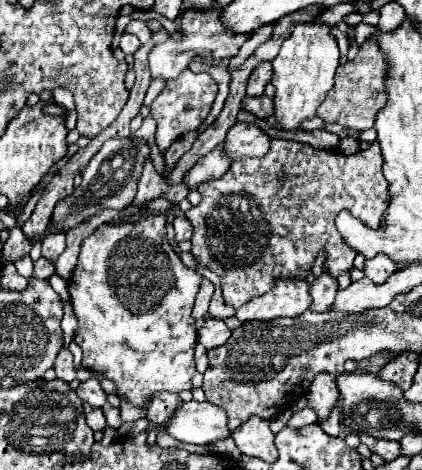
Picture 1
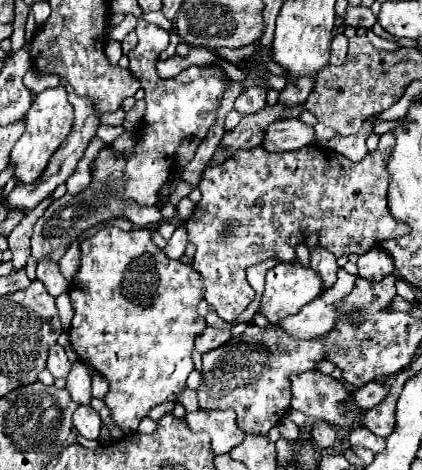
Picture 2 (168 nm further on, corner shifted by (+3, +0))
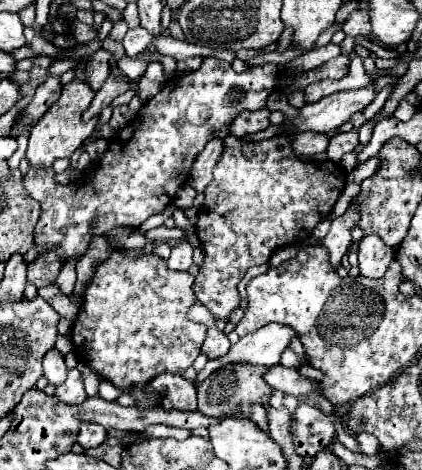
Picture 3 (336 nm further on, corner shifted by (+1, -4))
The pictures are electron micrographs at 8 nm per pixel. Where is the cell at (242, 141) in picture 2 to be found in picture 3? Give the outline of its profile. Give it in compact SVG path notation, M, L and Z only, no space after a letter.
M373 84L359 90L337 92L315 104L305 104L301 108L301 118L287 122L291 122L297 128L297 132L331 132L339 128L343 122L347 122L355 112L367 108L375 100L375 96L377 90Z

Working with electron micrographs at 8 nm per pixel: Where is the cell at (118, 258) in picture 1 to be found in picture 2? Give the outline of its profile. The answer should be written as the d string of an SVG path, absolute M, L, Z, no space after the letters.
M105 226L103 230L99 230L95 236L91 236L89 240L85 240L81 244L81 268L79 268L77 276L73 278L73 282L69 284L69 298L71 298L71 306L75 310L73 324L71 324L71 330L69 330L71 346L73 346L75 354L79 356L81 362L91 364L109 382L109 394L105 396L105 404L111 408L113 420L123 430L135 432L139 422L147 416L149 408L165 404L165 402L177 402L177 394L187 388L185 380L187 380L189 372L193 370L191 352L195 348L193 346L195 344L195 336L205 330L205 318L197 316L197 304L203 300L203 284L201 284L201 274L197 270L193 270L193 266L187 266L187 264L183 264L179 260L171 260L169 256L165 256L165 252L153 244L149 228L137 228L137 230L123 232L123 230L115 228L115 226Z

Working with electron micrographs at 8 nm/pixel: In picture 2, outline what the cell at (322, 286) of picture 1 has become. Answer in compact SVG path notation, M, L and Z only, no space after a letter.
M317 246L311 252L311 268L319 274L319 278L323 282L323 288L329 288L329 286L335 284L335 274L337 274L339 266L337 266L335 256L331 252Z

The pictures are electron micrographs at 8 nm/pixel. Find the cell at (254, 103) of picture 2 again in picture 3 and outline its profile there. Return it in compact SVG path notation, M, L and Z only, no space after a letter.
M259 110L259 112L241 112L235 122L231 124L231 134L235 138L245 138L249 134L261 132L269 126L269 110Z

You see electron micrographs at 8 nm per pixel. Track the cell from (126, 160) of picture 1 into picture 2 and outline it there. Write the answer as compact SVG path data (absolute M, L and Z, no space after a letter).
M111 146L101 148L101 152L95 158L95 166L91 172L91 184L79 192L79 194L65 194L59 200L53 200L53 204L45 210L45 214L35 224L35 234L31 238L31 254L39 260L43 256L49 256L53 262L61 260L61 256L67 252L71 242L87 228L91 228L97 222L109 220L113 217L126 217L138 227L146 227L149 224L157 224L163 220L156 206L141 207L134 201L125 203L123 190L125 188L125 154L117 152Z

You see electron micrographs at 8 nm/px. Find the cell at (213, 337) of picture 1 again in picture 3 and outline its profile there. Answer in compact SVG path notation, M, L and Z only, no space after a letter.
M217 328L207 330L207 338L203 342L203 352L209 360L215 360L217 356L225 356L229 352L229 338L225 332L219 332Z

